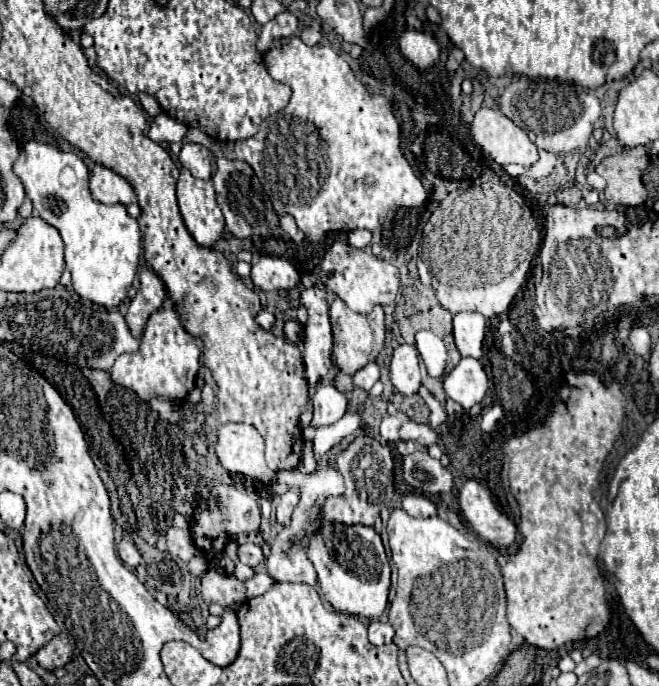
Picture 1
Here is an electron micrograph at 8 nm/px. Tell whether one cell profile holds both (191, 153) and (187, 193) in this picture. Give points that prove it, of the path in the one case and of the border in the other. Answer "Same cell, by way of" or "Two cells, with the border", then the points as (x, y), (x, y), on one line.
Two cells, with the border (182, 168), (190, 171), (190, 173), (194, 177), (196, 177), (196, 179), (211, 180)

